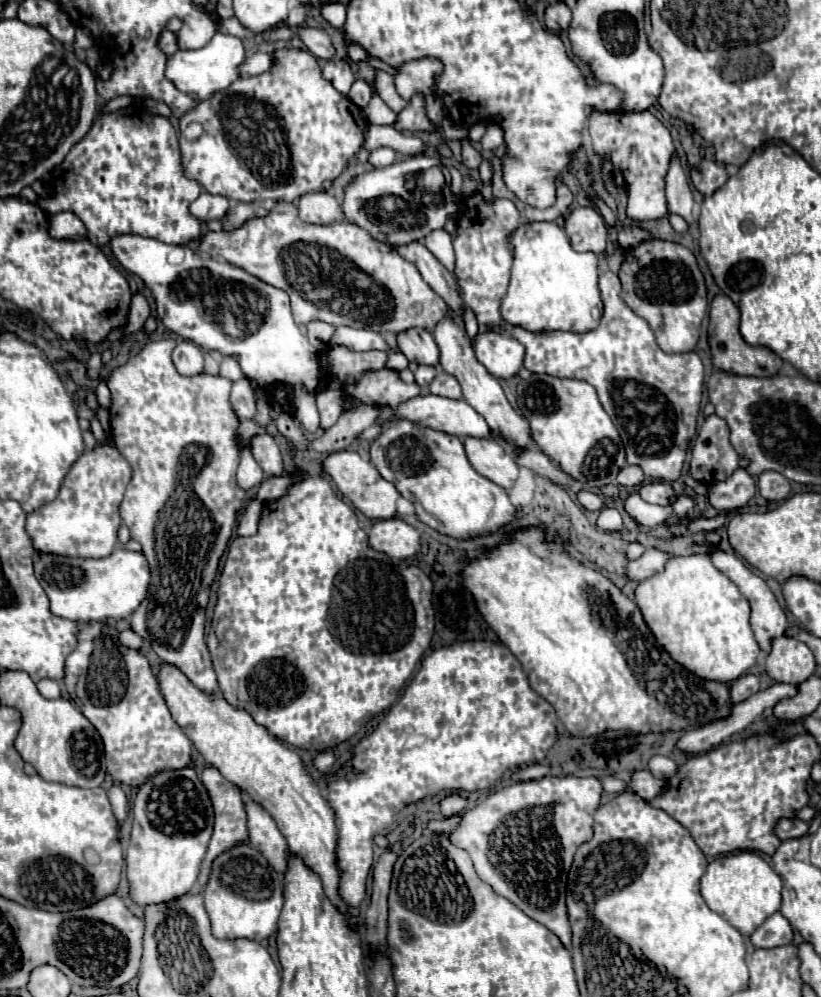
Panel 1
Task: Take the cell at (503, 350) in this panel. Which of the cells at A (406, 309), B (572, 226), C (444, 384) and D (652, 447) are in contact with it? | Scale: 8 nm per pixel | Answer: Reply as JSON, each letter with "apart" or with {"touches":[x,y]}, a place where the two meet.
{"A":"apart","B":"apart","C":"apart","D":{"touches":[521,343]}}

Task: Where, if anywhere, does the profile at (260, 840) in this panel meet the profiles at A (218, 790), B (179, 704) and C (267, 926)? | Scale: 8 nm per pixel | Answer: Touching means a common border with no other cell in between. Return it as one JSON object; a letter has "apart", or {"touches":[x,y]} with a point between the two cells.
{"A":{"touches":[246,818]},"B":{"touches":[272,818]},"C":{"touches":[264,857]}}

